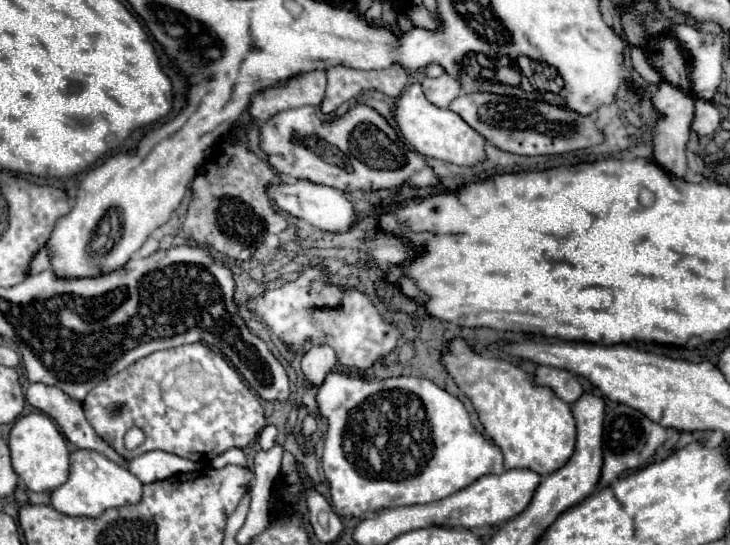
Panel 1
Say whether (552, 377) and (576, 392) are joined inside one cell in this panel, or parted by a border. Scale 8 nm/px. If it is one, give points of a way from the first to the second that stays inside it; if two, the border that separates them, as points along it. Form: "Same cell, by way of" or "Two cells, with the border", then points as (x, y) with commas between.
Same cell, by way of (574, 395)

